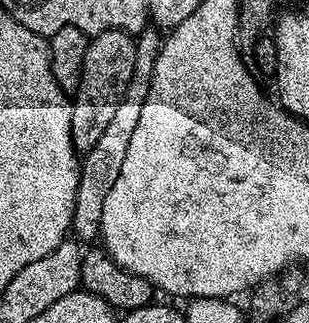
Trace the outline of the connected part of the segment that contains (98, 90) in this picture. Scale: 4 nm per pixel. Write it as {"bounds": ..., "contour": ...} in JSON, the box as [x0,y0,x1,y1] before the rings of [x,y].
{"bounds":[71,31,135,153],"contour":[[[103,31],[99,35],[90,36],[85,49],[81,81],[73,93],[71,104],[71,140],[75,143],[76,151],[84,153],[93,149],[112,120],[133,74],[135,42],[125,31]]]}

